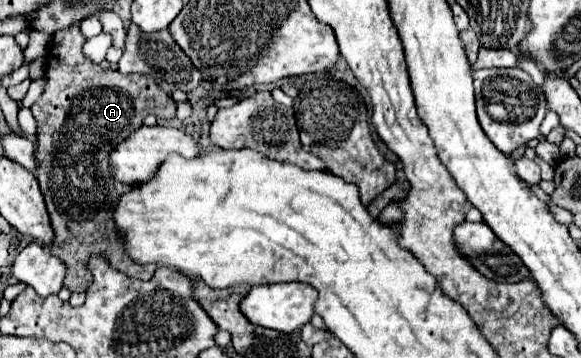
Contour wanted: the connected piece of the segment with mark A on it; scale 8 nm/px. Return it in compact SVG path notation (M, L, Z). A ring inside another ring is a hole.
M77 25L53 35L53 47L45 65L45 91L31 107L37 121L37 169L33 175L39 181L57 235L57 243L51 251L67 265L65 287L69 291L87 291L93 281L89 271L89 259L93 255L103 255L113 269L133 279L149 279L155 273L155 265L139 267L133 263L115 239L111 211L119 195L131 189L131 185L111 179L107 171L107 151L135 127L141 127L143 117L149 113L161 119L175 117L175 101L159 89L151 75L123 75L113 69L101 69L97 63L83 57L83 43L85 37L79 33Z

